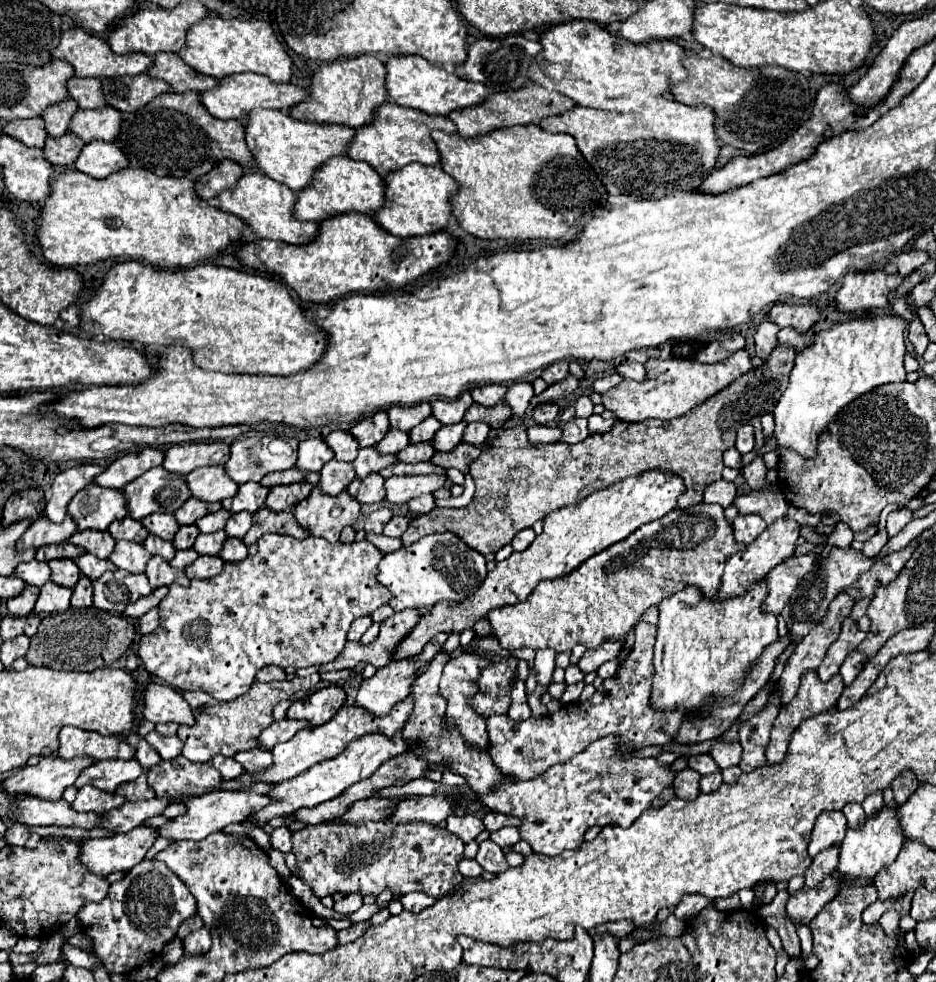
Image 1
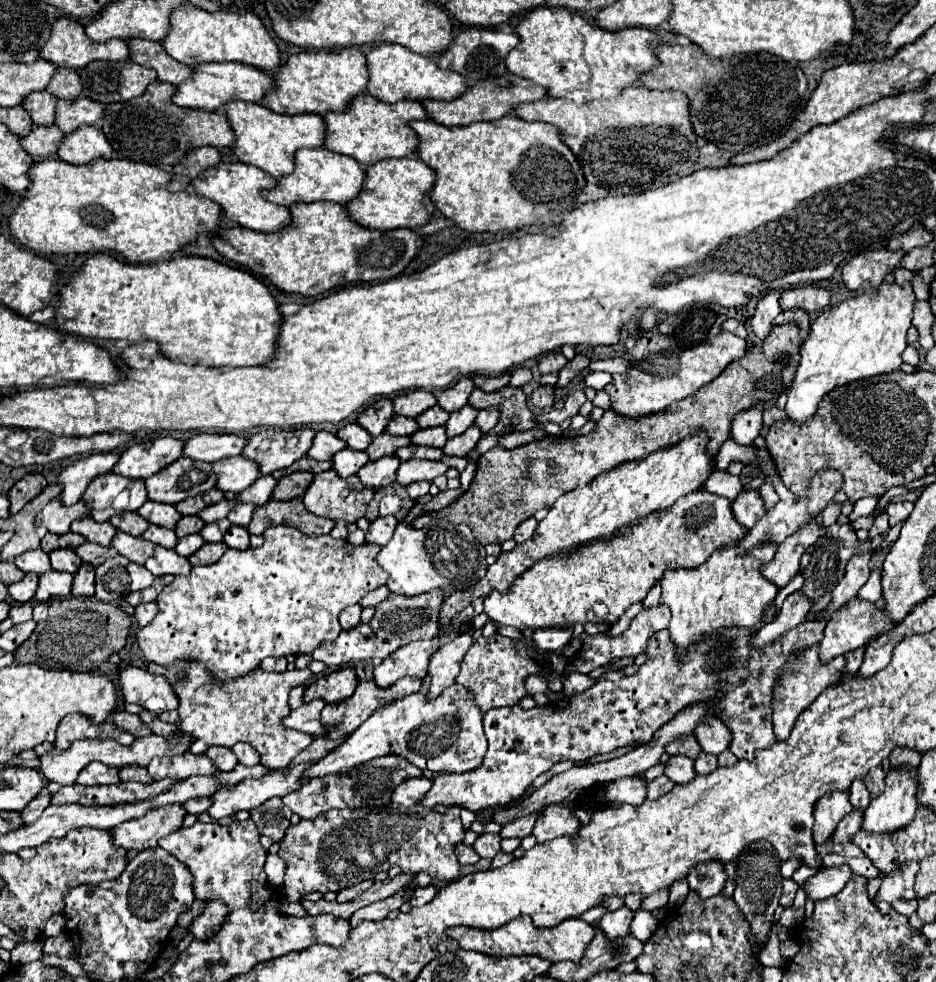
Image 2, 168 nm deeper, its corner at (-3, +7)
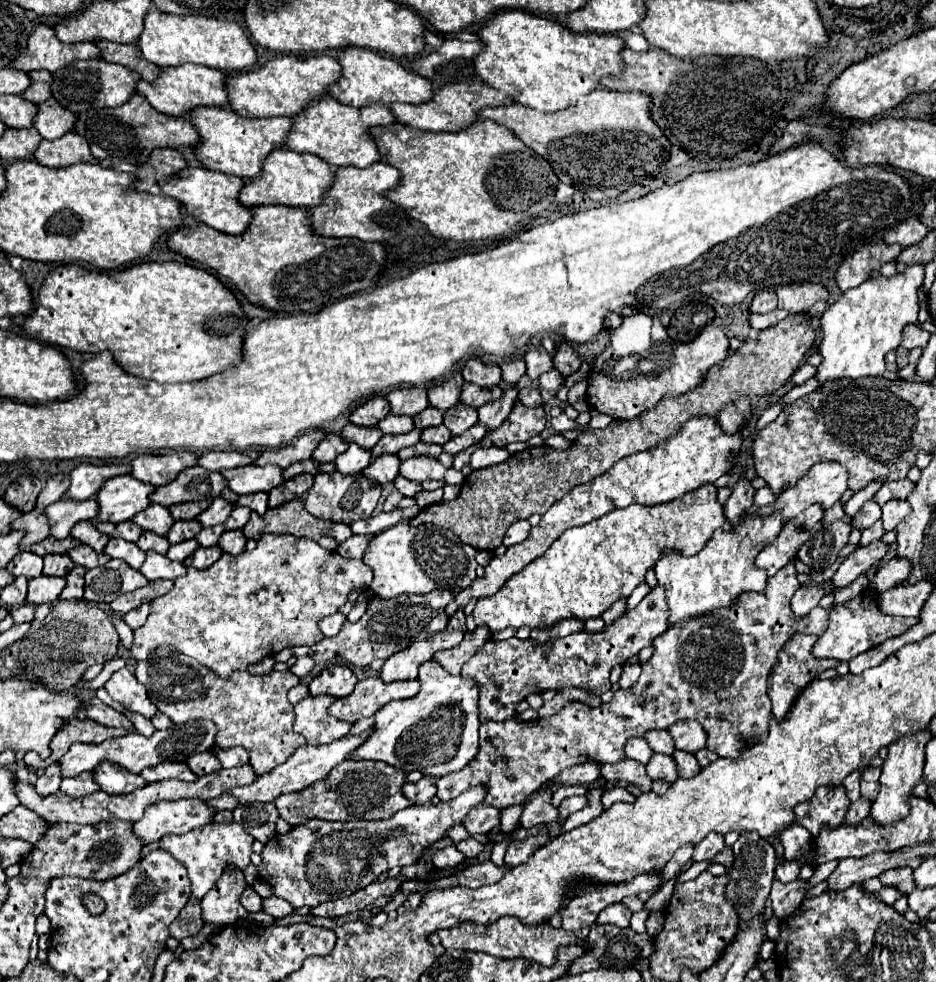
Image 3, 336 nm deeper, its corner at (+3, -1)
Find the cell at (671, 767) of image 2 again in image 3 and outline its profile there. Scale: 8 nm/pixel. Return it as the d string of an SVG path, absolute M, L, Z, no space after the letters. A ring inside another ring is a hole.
M653 754L651 762L647 764L647 774L651 780L663 780L669 784L673 784L679 778L675 760L665 754Z

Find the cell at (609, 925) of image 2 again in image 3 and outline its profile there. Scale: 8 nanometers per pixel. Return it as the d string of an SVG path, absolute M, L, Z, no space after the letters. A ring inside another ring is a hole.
M611 904L607 906L599 916L597 916L597 924L615 924L619 928L627 928L631 920L631 910L625 904Z

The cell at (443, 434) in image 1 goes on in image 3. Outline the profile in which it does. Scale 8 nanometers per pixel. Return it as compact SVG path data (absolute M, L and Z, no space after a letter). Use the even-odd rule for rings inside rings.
M457 404L455 408L447 410L443 414L443 424L451 430L453 436L461 436L463 432L467 432L473 424L477 422L477 410L475 408L467 408L465 404Z

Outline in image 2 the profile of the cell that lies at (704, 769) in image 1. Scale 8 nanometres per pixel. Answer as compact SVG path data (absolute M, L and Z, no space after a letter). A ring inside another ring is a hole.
M683 736L681 740L675 740L673 744L665 746L667 754L683 754L689 758L697 758L697 754L701 752L701 746L697 744L695 736Z

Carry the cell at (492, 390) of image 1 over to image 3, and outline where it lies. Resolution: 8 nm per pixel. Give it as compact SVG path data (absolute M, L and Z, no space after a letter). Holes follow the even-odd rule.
M467 360L463 368L463 378L471 384L477 384L479 388L493 388L501 384L501 368L495 364L483 364L479 360Z

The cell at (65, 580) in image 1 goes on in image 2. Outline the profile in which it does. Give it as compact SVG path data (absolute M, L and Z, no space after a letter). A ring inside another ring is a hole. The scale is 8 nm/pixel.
M73 548L55 550L49 556L51 556L51 566L55 570L61 570L61 572L71 572L71 568L73 568L73 574L75 574L79 570L79 566L81 566L81 558L75 554Z

